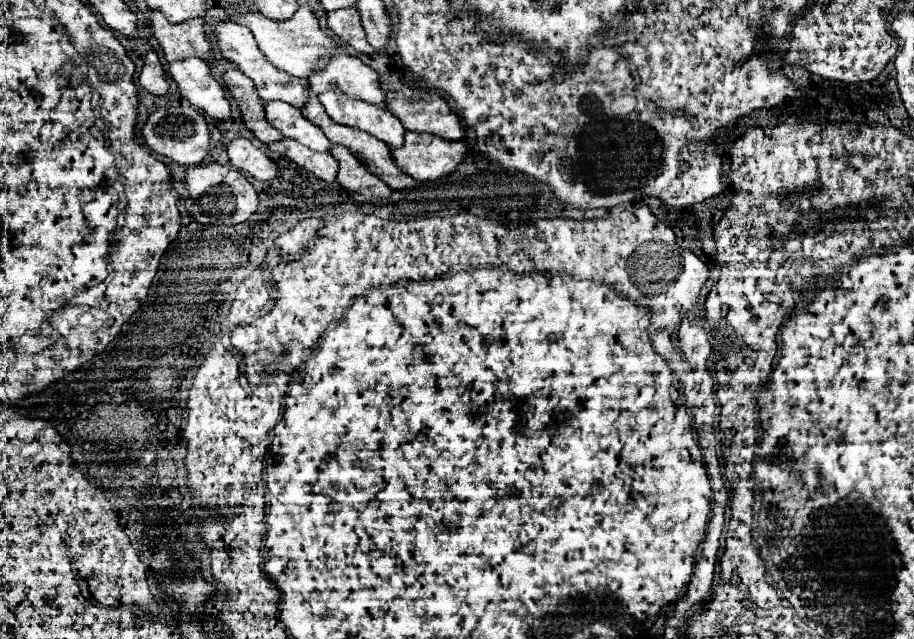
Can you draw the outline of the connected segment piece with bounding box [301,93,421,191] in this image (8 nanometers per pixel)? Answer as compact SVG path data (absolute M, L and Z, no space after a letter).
M309 93L309 99L311 99L311 101L301 109L303 115L305 115L309 121L313 121L315 125L319 125L319 127L323 129L323 133L327 135L329 141L333 141L333 143L337 143L337 145L345 145L345 147L347 147L347 149L349 149L361 163L367 165L367 169L369 169L373 175L377 175L379 179L383 179L391 189L403 191L403 189L415 189L415 187L421 185L419 181L415 181L413 177L409 177L407 173L403 173L403 171L397 167L393 155L389 153L389 147L385 147L383 141L373 139L373 137L367 135L365 131L359 131L359 129L353 129L353 127L345 127L345 125L333 123L333 121L329 119L329 115L325 113L325 109L321 107L321 103L317 101L317 95L315 95L315 93Z

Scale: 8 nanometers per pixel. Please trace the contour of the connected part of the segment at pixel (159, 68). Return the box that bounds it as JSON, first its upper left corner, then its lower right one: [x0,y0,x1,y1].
[139,51,169,97]

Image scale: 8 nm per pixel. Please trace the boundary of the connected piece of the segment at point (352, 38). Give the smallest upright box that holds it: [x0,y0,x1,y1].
[327,9,375,55]

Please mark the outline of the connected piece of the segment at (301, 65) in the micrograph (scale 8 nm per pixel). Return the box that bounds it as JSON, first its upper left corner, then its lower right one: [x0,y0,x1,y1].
[233,7,345,77]

